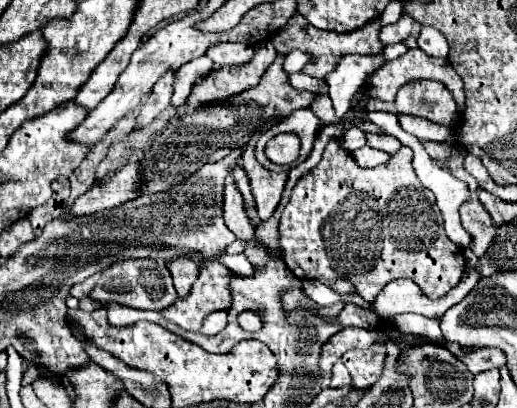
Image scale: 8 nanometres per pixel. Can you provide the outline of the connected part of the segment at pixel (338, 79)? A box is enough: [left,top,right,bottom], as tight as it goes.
[326,43,408,117]

